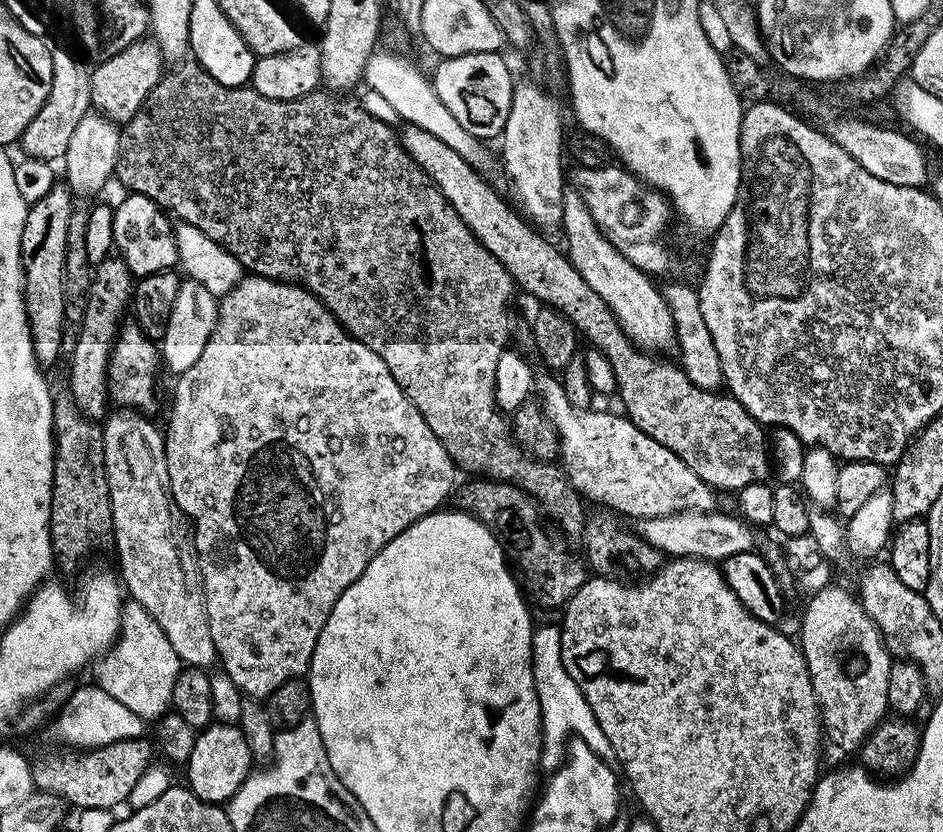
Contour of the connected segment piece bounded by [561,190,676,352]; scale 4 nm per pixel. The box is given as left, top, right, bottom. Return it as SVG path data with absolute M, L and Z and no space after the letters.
M570 190L563 202L562 233L566 236L566 255L582 278L593 287L594 292L610 307L624 333L641 351L663 352L672 348L676 341L673 315L659 287L651 281L649 273L634 266L598 230L597 223L590 217L579 193Z

